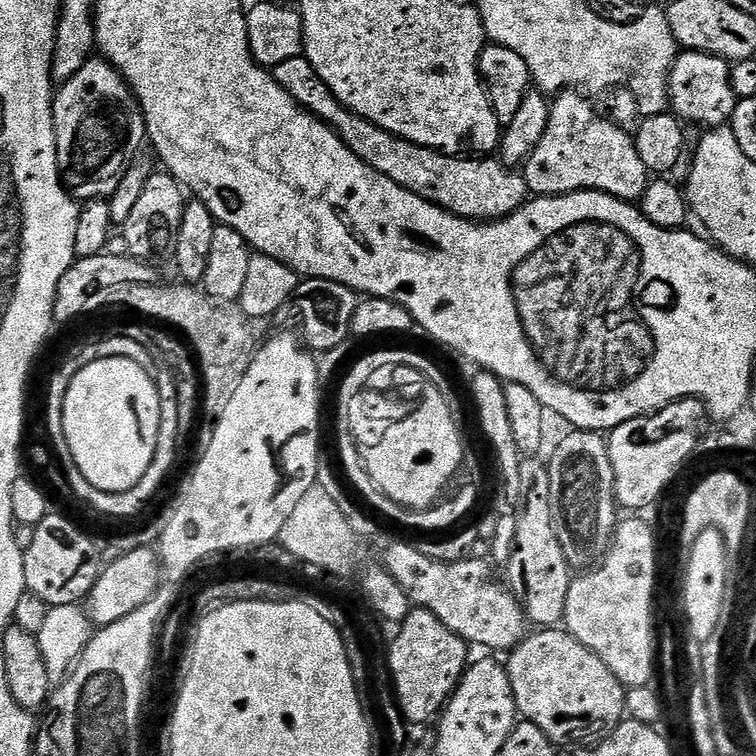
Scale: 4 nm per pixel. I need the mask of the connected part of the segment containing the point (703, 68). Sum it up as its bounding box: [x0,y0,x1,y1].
[668,51,737,129]

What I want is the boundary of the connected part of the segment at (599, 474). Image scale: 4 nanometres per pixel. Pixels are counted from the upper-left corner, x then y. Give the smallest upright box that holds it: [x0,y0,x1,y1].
[546,430,618,570]

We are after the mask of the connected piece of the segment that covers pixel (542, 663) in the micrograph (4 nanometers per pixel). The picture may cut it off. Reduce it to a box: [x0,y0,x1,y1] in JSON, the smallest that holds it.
[506,630,626,738]

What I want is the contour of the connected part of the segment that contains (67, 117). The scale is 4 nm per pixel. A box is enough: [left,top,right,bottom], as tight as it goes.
[54,58,146,202]

